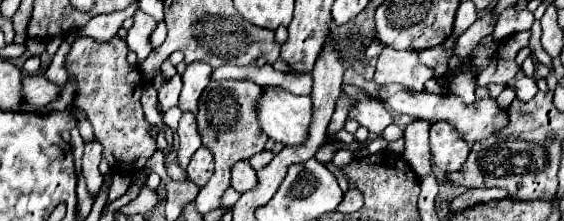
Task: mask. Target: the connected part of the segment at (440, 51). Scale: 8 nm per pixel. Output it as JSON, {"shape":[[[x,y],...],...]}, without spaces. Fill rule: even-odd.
{"shape":[[[443,45],[435,47],[435,49],[427,49],[419,53],[419,61],[423,65],[427,65],[429,69],[435,69],[435,77],[441,77],[447,71],[447,59],[453,57],[453,51],[445,51]]]}

